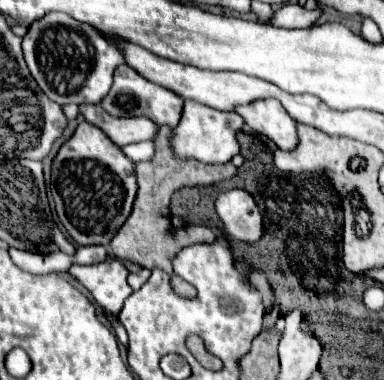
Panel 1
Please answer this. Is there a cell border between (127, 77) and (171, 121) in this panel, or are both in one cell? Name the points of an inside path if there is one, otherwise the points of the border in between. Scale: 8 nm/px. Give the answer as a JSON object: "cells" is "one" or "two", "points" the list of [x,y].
{"cells":"one","points":[[161,98]]}

